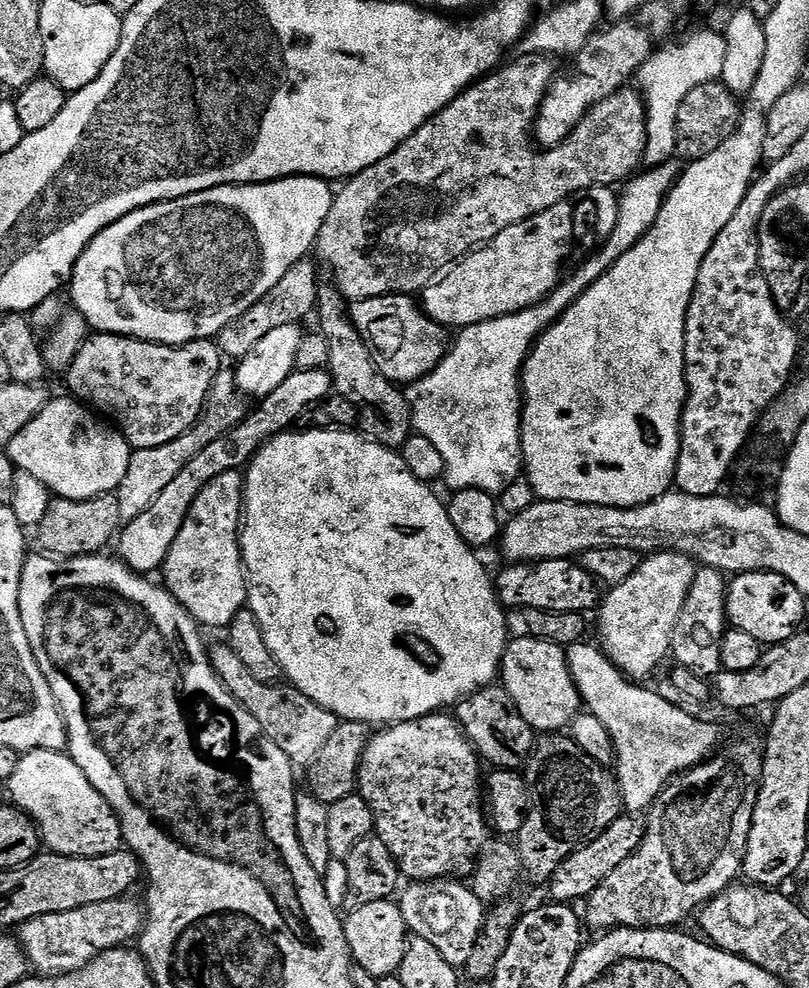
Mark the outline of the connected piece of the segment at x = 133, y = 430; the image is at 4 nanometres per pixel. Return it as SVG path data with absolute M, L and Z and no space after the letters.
M96 332L89 335L78 350L72 364L66 369L67 391L82 405L95 410L101 417L109 416L118 431L133 449L166 446L186 434L201 416L209 403L208 395L216 384L220 372L222 353L215 339L192 340L188 344L155 344L149 340L135 340L133 336L115 336L113 332Z

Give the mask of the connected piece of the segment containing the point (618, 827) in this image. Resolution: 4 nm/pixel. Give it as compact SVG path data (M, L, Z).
M621 814L601 836L590 842L590 846L582 846L582 850L570 854L570 858L566 858L558 866L550 881L551 899L556 902L587 901L592 892L598 890L598 886L602 886L602 882L606 882L606 878L610 878L610 874L614 874L614 870L622 866L622 862L626 862L626 858L636 853L638 846L644 841L645 831L643 819L632 814Z

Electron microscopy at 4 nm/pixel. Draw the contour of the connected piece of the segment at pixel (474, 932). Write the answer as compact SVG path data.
M445 878L431 882L412 882L403 889L398 903L406 918L409 933L415 939L430 942L438 954L446 958L458 970L470 958L470 953L478 942L480 933L484 930L486 906L472 892L467 883L456 878Z

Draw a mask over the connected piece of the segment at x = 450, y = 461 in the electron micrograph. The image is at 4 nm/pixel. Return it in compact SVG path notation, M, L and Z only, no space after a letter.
M669 162L649 167L644 170L648 172L633 175L623 185L624 193L621 191L618 196L618 222L603 241L604 249L590 257L573 276L567 275L545 300L526 310L459 329L457 336L460 337L457 340L455 337L444 361L421 380L407 385L415 435L430 438L442 454L443 483L449 484L452 492L473 488L499 494L521 479L524 470L520 437L524 363L538 337L652 229L669 190L676 185L678 168L674 165Z

